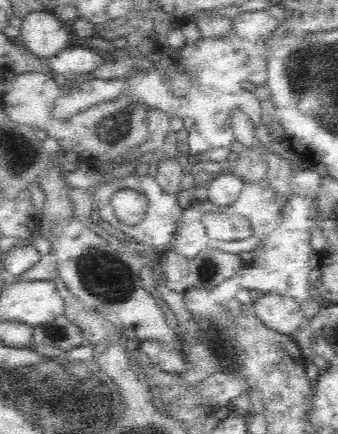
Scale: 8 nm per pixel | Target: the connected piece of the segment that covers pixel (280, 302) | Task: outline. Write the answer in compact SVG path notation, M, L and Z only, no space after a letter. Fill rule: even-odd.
M263 293L252 303L262 324L280 334L290 335L306 322L303 304L288 295Z

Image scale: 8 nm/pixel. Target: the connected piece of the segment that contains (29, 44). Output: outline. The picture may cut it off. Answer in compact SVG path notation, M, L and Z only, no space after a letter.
M27 12L22 19L20 44L40 59L52 59L68 47L72 31L53 12Z

